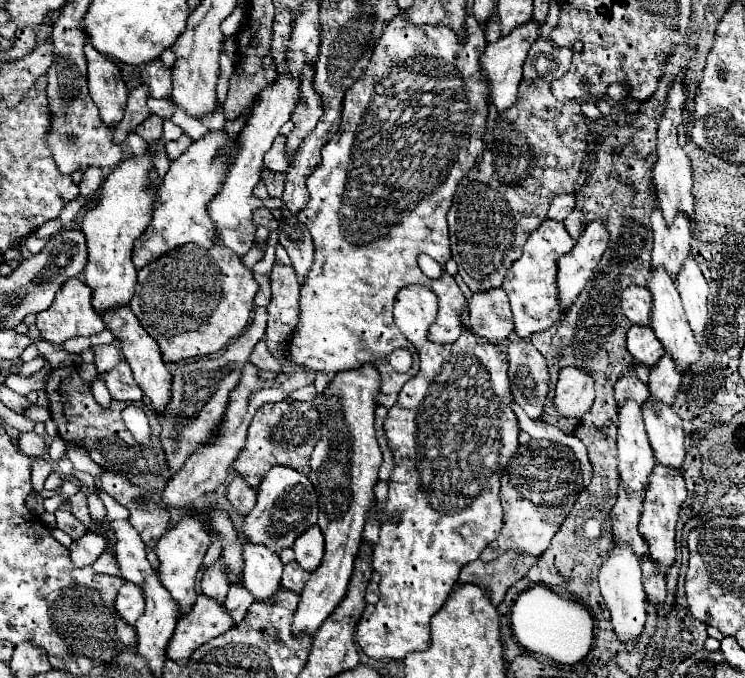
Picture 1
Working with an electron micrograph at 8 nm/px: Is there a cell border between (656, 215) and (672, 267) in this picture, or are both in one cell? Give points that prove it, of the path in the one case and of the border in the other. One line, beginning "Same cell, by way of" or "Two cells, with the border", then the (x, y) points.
Same cell, by way of (668, 247), (667, 260)

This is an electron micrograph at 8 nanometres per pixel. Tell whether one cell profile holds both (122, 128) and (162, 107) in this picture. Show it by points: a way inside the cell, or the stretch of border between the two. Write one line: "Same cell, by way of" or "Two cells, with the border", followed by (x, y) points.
Two cells, with the border (150, 98), (148, 98), (147, 105), (149, 106), (149, 109), (152, 111), (152, 114)

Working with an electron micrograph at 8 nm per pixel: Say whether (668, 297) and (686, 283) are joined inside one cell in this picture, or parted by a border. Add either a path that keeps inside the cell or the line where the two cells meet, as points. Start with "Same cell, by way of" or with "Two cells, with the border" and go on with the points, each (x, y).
Two cells, with the border (673, 277), (677, 291), (682, 299), (686, 320), (693, 330), (695, 341), (702, 347)

